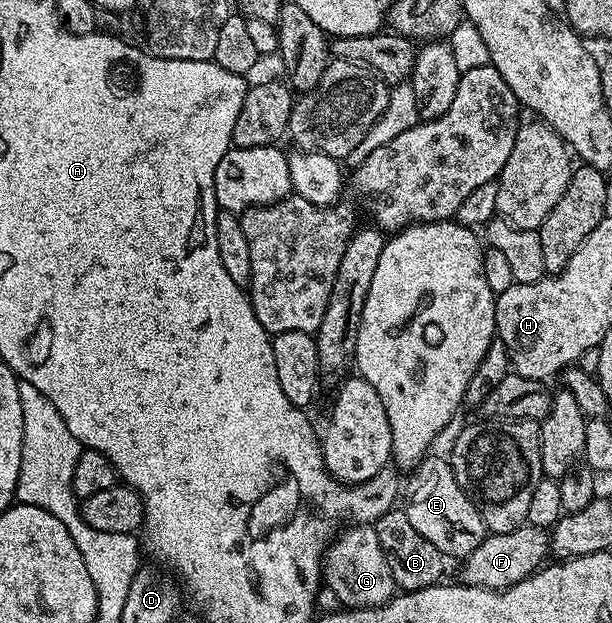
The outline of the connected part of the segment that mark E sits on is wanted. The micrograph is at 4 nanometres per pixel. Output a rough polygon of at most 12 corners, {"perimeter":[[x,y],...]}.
{"perimeter":[[445,455],[404,484],[412,527],[443,557],[465,558],[488,533]]}

